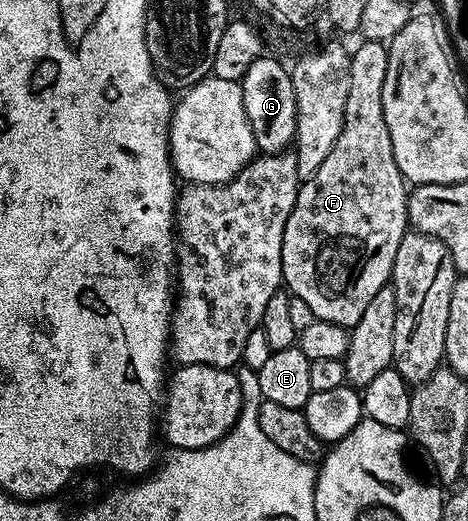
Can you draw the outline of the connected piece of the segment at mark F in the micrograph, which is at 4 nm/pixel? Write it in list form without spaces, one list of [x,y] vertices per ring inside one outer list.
[[[365,39],[358,43],[349,62],[349,99],[345,102],[341,134],[337,134],[337,142],[333,142],[333,150],[329,150],[325,162],[321,162],[317,174],[300,183],[297,202],[293,202],[289,222],[285,222],[285,238],[281,242],[281,270],[286,291],[306,302],[316,320],[333,322],[348,330],[361,322],[361,314],[365,314],[377,290],[388,287],[397,246],[401,246],[401,238],[409,231],[409,185],[401,170],[397,170],[393,138],[389,138],[385,106],[381,106],[381,88],[385,86],[385,70],[389,67],[387,44]]]

